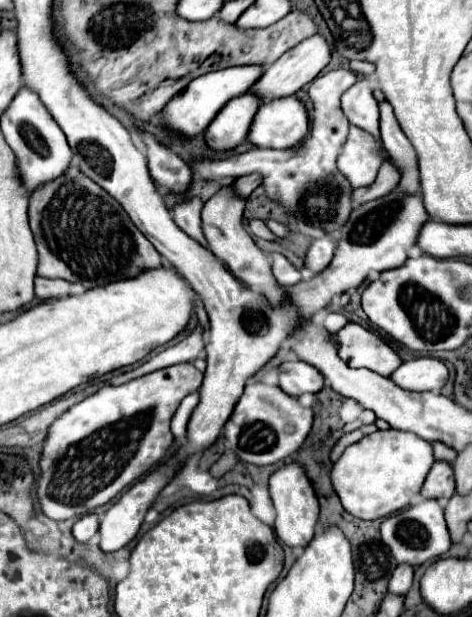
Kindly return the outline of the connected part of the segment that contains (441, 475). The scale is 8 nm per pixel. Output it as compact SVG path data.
M435 461L433 469L429 471L421 495L433 497L433 499L449 499L455 493L455 477L453 477L453 465L447 461Z

